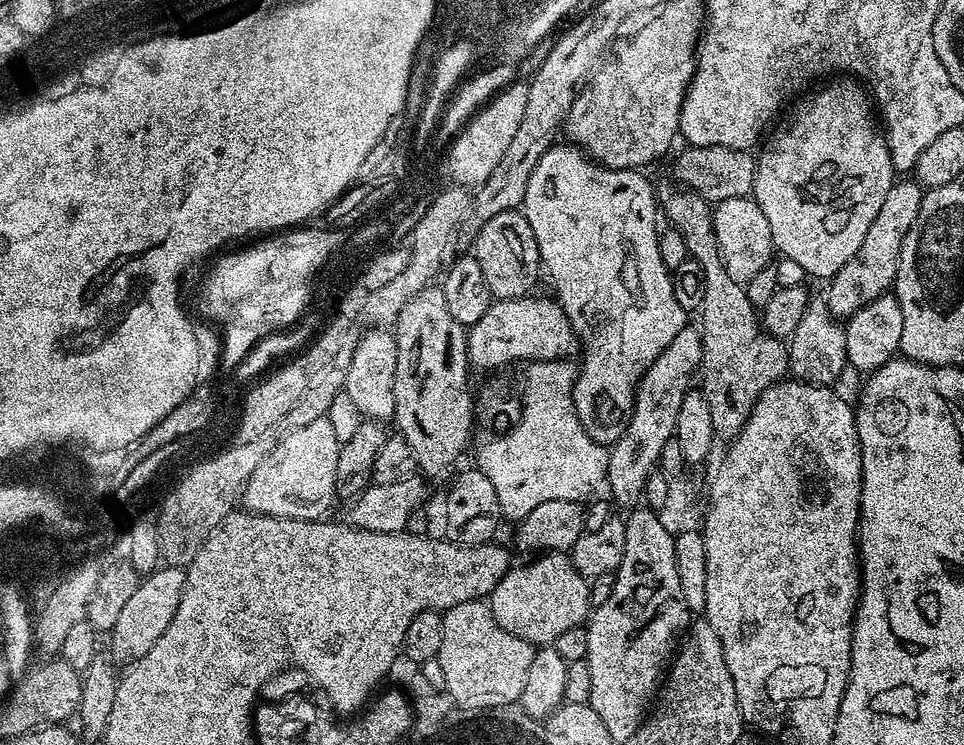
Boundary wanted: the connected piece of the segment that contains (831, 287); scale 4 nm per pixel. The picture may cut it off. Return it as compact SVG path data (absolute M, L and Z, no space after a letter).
M900 178L895 181L874 217L870 230L866 230L866 238L862 246L858 246L858 254L838 270L838 274L827 281L826 299L833 315L837 318L852 316L862 306L874 302L874 298L885 295L895 285L898 274L898 258L902 254L902 242L914 226L918 218L918 210L924 201L925 189L915 179Z

